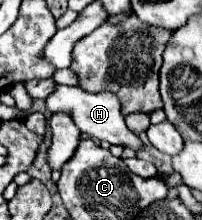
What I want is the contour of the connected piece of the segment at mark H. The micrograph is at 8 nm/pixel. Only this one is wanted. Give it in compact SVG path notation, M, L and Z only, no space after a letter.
M58 84L56 90L48 96L46 108L50 112L64 110L74 120L78 130L88 134L94 140L106 140L110 144L120 144L120 146L132 148L132 150L138 150L142 146L142 140L126 128L124 116L120 114L120 102L118 102L118 98L112 92L92 94L82 90L80 86L62 86L62 84Z

